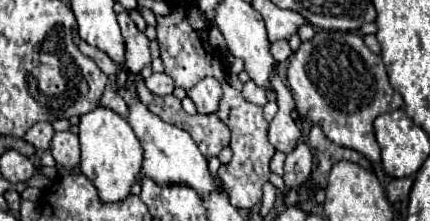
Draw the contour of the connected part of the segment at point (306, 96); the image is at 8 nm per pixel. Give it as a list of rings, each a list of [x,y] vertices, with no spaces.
[[[316,31],[316,35],[304,41],[290,57],[288,83],[296,101],[296,111],[304,119],[320,125],[332,143],[362,153],[370,163],[380,163],[380,145],[374,137],[372,123],[378,115],[400,109],[404,99],[392,89],[382,57],[364,45],[360,33]]]

